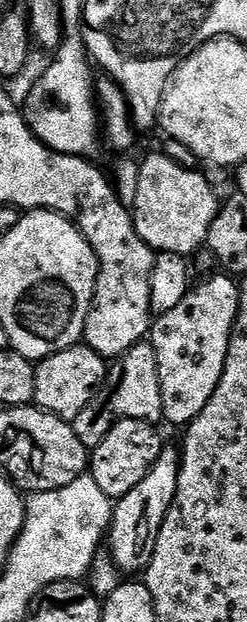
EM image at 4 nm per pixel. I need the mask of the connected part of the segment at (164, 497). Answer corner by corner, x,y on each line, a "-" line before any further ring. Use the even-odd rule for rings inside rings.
163,447
160,458
148,470
144,478
135,489
128,490
114,504
114,516
110,519
110,531
108,533
109,555
123,573
141,573
150,565
152,554
156,550
156,538
160,534
160,526
164,526
164,518
172,506
172,498
176,498
176,486
182,457
177,447

